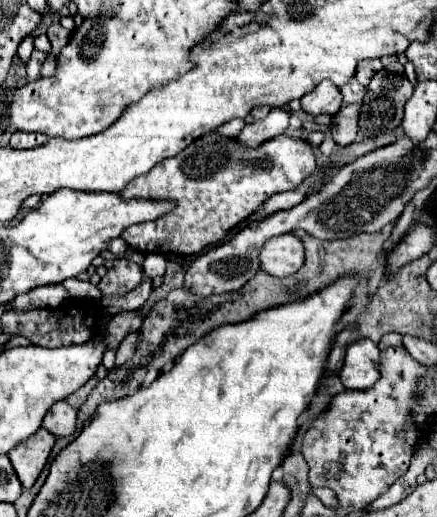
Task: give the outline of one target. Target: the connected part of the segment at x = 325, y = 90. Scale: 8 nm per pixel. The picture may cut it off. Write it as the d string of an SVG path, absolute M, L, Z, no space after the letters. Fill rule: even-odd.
M320 82L310 94L302 96L300 102L302 102L302 110L312 116L318 114L336 116L342 106L342 94L338 86L334 86L332 82Z

